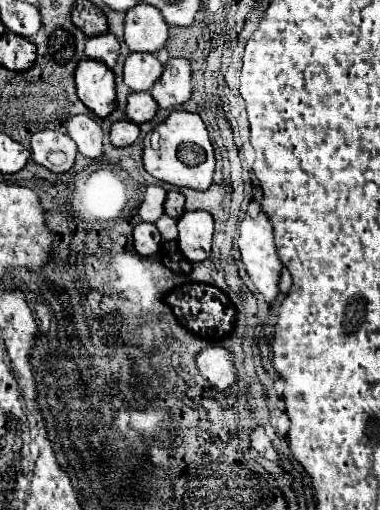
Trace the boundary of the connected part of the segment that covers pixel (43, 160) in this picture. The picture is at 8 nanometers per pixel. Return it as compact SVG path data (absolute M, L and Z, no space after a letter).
M38 131L30 139L32 159L54 173L66 173L74 167L78 149L74 141L60 131Z

